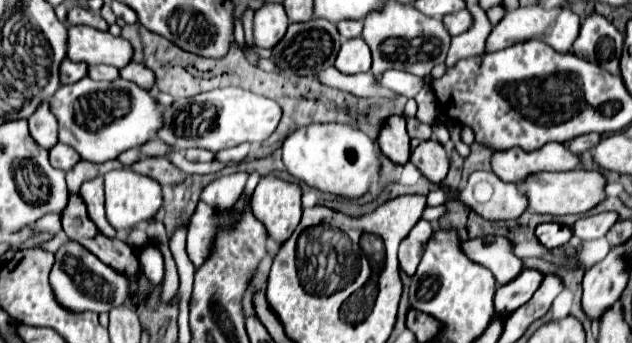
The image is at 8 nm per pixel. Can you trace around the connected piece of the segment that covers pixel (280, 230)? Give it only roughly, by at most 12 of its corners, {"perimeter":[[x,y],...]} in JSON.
{"perimeter":[[261,178],[251,210],[283,244],[301,220],[301,188]]}

